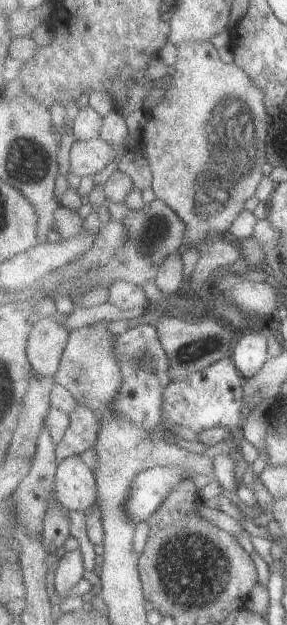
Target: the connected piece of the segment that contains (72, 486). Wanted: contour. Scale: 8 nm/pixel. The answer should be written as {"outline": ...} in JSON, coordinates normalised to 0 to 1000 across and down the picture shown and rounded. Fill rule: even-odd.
{"outline":[[[247,730],[206,744],[195,794],[240,818],[293,819],[331,811],[345,798],[341,760],[279,730]]]}

